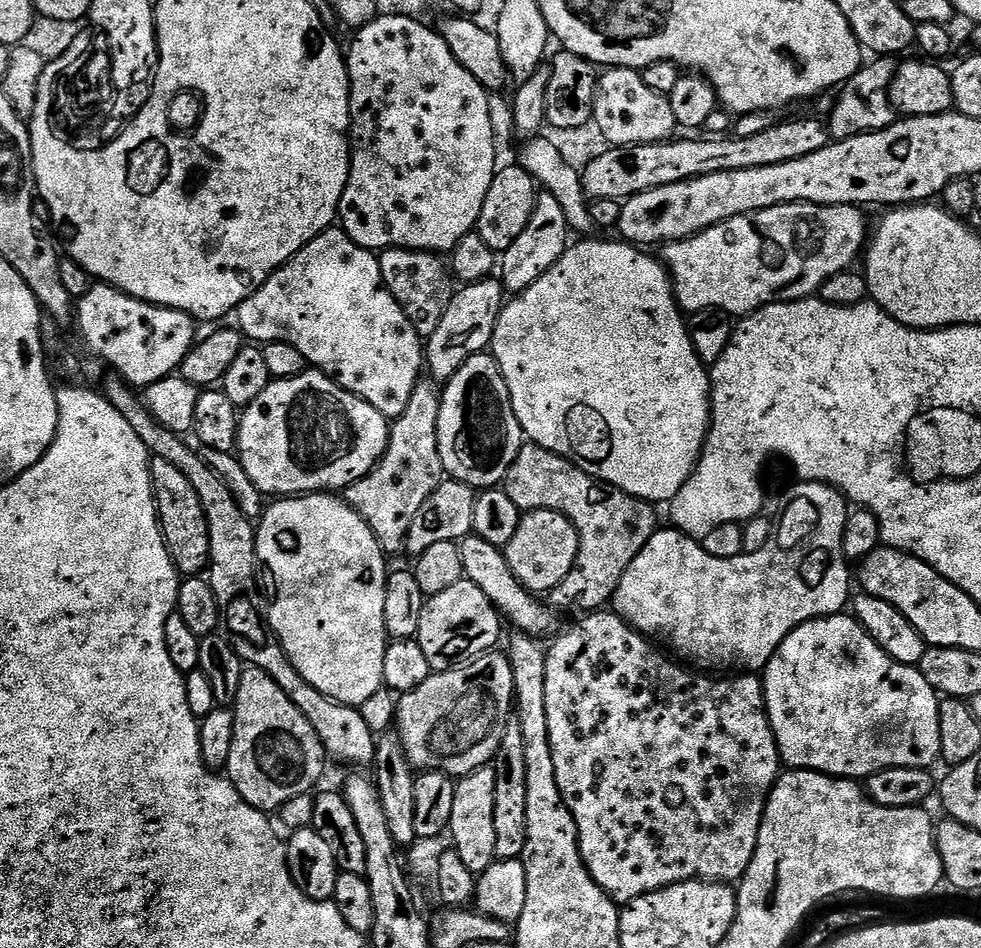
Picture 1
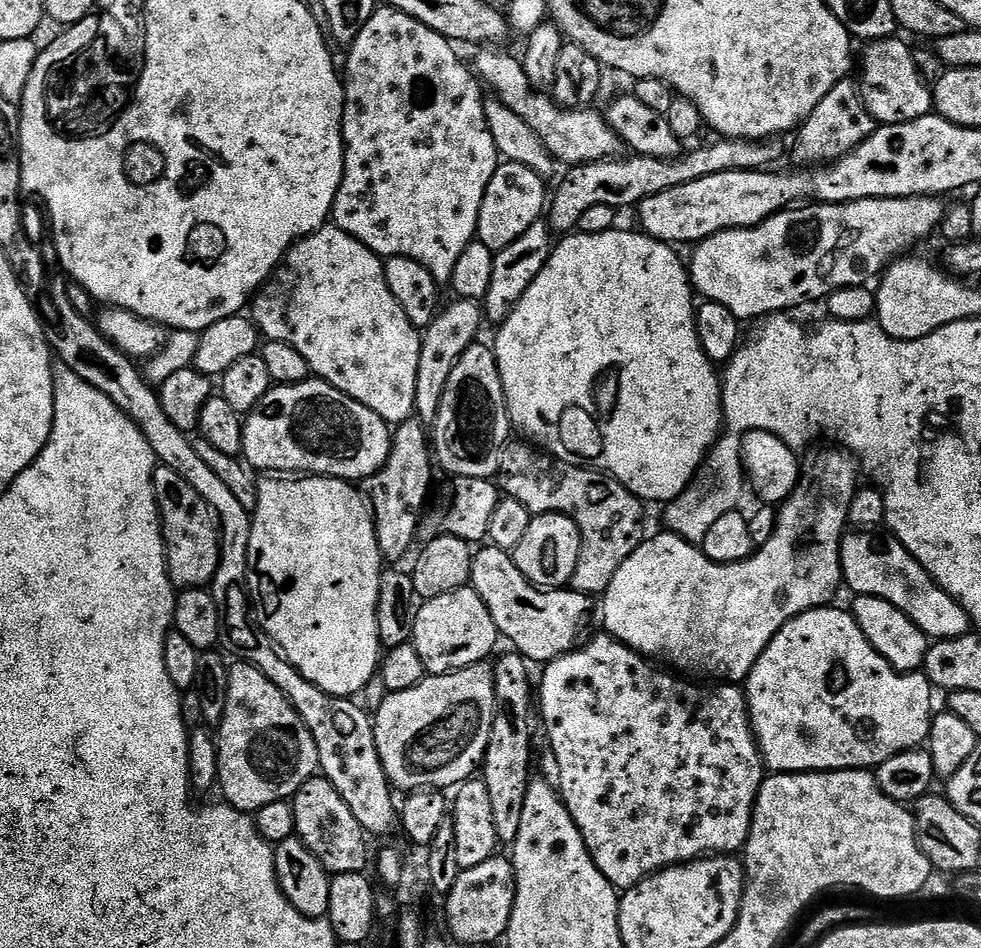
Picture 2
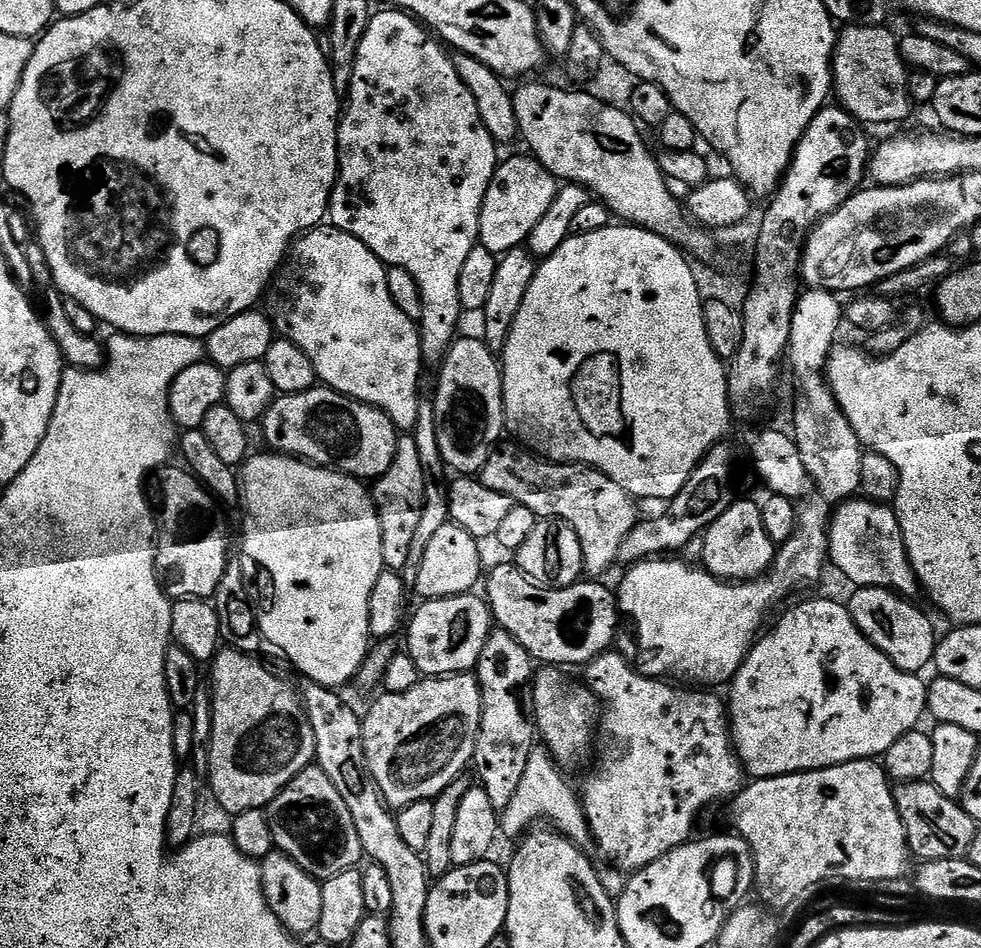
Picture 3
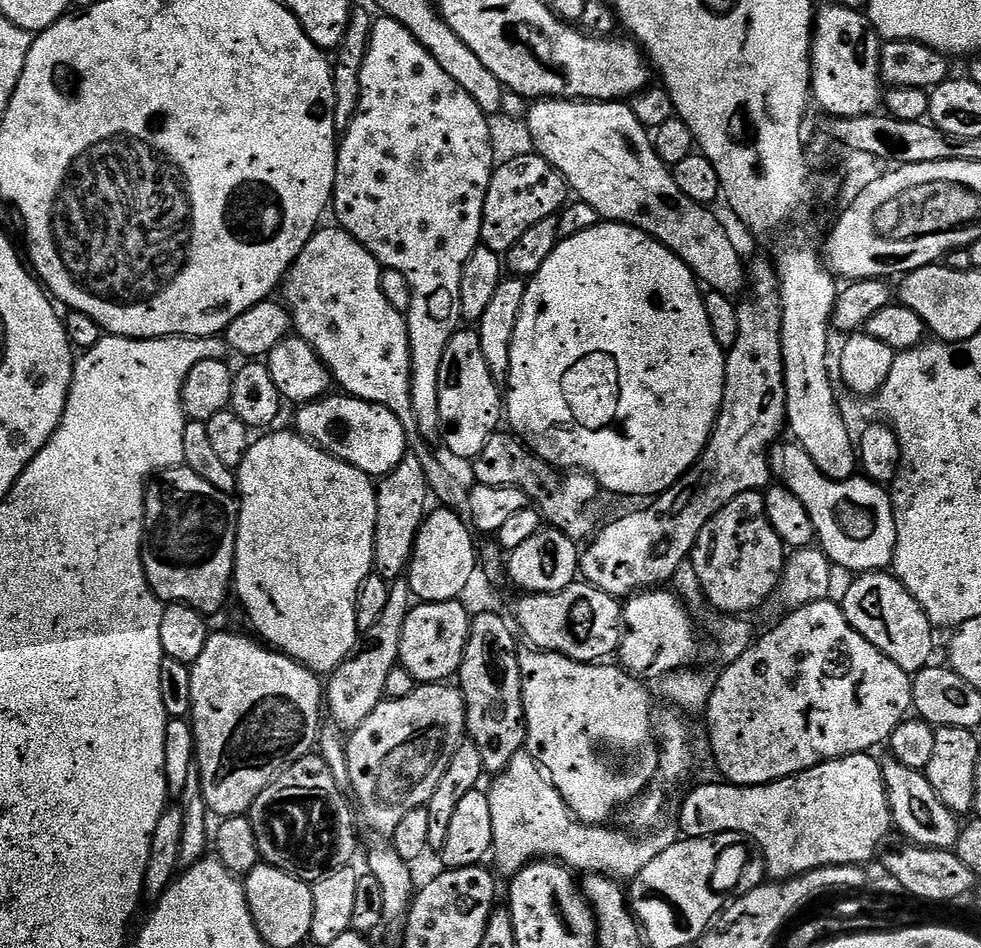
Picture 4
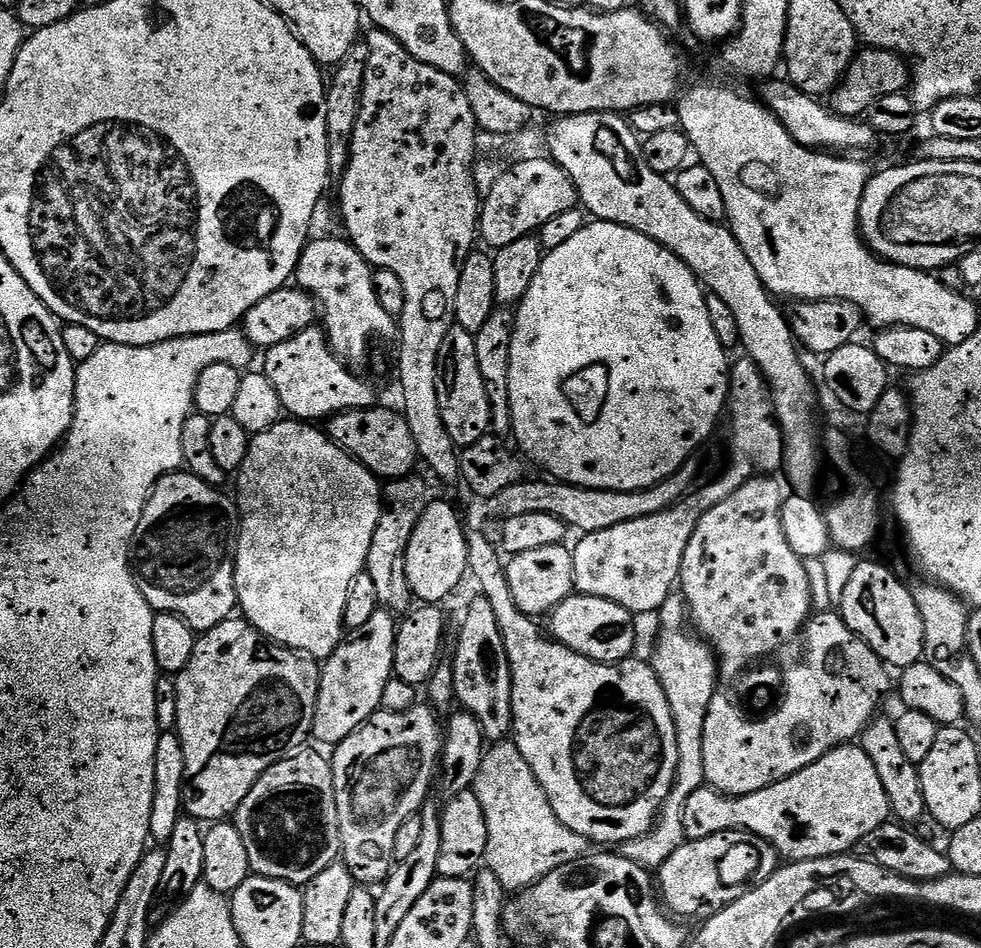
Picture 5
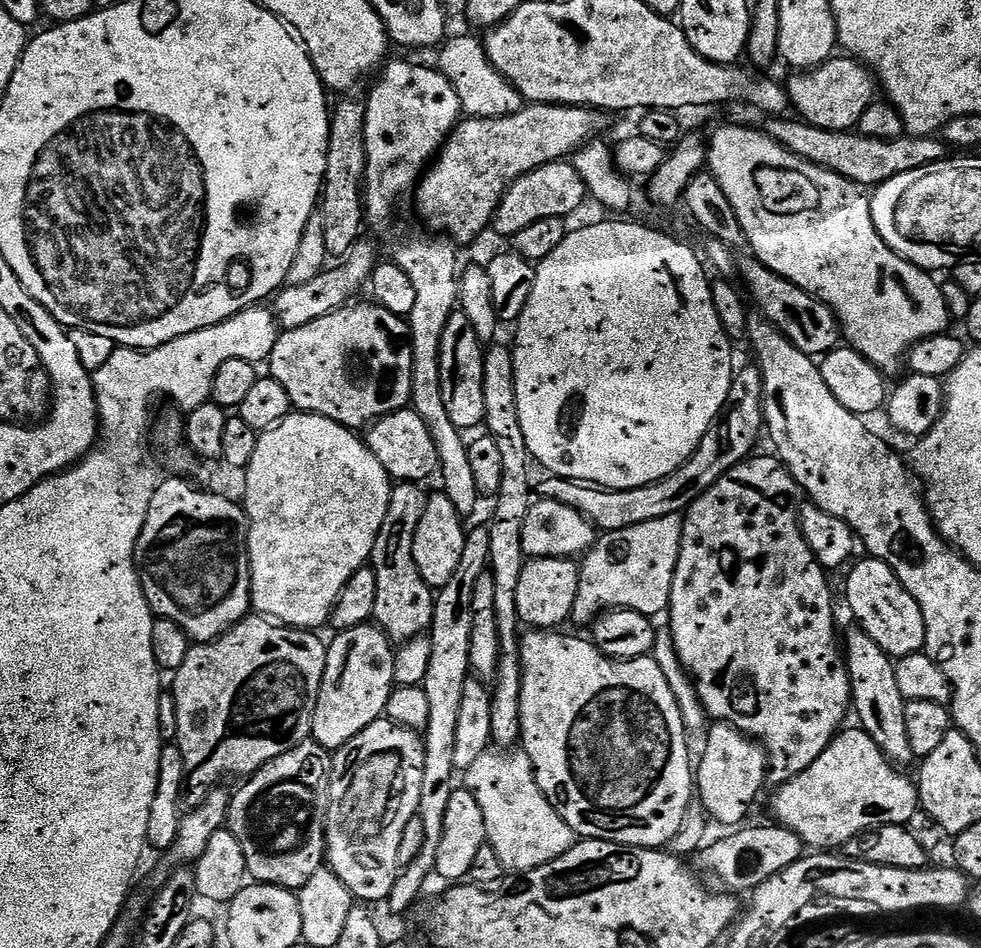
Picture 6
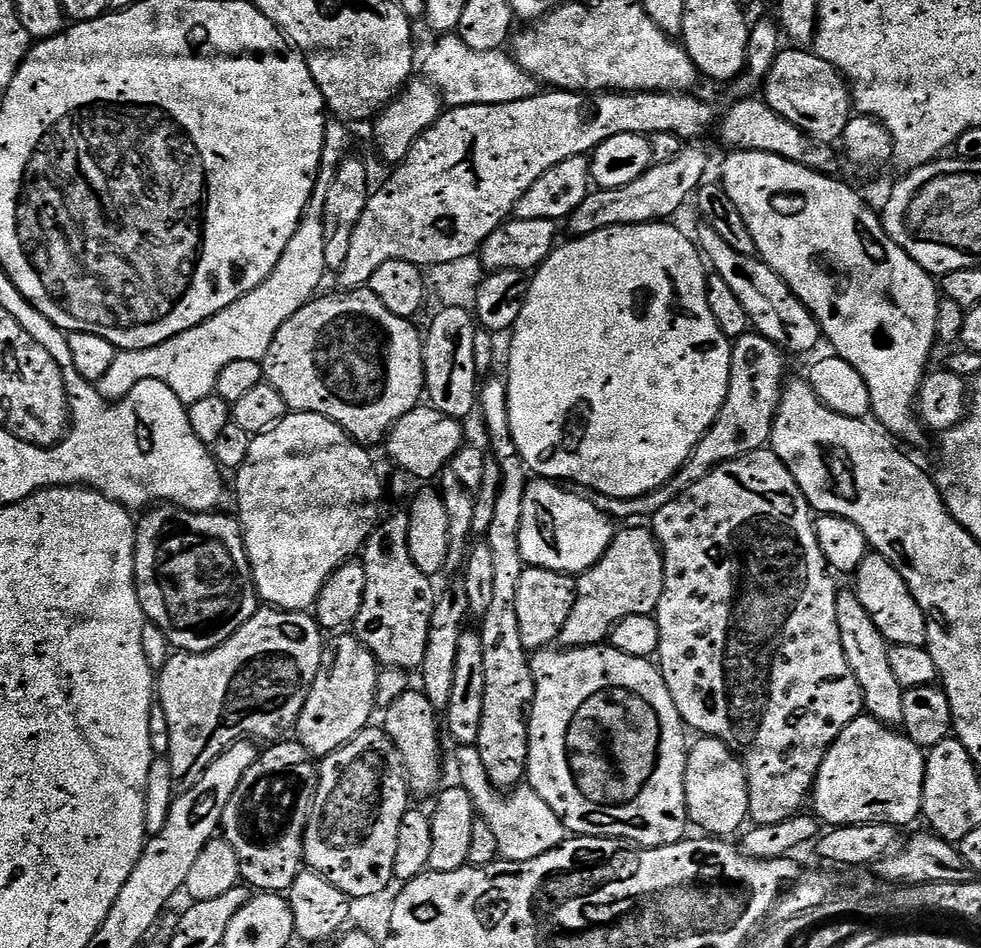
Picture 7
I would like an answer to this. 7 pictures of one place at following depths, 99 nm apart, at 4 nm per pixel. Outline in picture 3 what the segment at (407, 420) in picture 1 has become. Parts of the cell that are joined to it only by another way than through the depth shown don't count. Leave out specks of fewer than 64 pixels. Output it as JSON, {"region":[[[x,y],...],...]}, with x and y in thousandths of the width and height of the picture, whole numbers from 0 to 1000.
{"region":[[[418,458],[409,459],[404,466],[404,478],[398,496],[386,502],[378,516],[379,525],[383,530],[383,541],[389,555],[389,589],[391,598],[397,603],[407,604],[419,592],[422,562],[432,537],[433,517],[434,504],[430,496],[430,486],[426,483],[426,470]]]}

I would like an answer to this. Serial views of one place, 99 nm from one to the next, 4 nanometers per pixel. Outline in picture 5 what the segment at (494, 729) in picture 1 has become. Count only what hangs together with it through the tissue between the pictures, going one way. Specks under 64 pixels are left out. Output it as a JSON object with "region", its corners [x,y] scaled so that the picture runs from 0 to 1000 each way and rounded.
{"region":[[[426,741],[423,745],[415,747],[412,751],[392,751],[385,749],[375,758],[374,764],[367,767],[361,774],[357,774],[347,785],[341,786],[339,793],[343,794],[337,794],[338,815],[343,822],[347,879],[349,880],[349,907],[350,910],[355,912],[355,917],[359,919],[359,925],[363,927],[364,934],[387,935],[400,923],[404,901],[402,897],[402,884],[406,884],[406,874],[410,872],[410,867],[414,867],[414,863],[425,860],[428,853],[431,852],[433,844],[437,843],[439,835],[436,834],[440,831],[440,822],[443,821],[444,814],[446,819],[446,807],[451,802],[451,786],[455,781],[454,773],[451,771],[451,759],[449,764],[449,759],[444,754],[446,754],[445,748],[432,741]]]}

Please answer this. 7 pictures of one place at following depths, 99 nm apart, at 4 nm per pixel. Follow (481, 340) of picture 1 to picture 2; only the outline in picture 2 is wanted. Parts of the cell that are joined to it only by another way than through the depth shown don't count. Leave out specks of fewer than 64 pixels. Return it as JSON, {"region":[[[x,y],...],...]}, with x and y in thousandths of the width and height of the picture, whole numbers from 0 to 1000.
{"region":[[[462,315],[462,321],[452,326],[443,340],[431,347],[426,378],[426,403],[424,404],[424,434],[429,447],[443,448],[446,432],[451,428],[451,416],[455,416],[455,403],[459,403],[459,395],[463,395],[463,386],[467,386],[467,378],[480,363],[486,362],[489,341],[495,334],[490,322],[484,316]]]}

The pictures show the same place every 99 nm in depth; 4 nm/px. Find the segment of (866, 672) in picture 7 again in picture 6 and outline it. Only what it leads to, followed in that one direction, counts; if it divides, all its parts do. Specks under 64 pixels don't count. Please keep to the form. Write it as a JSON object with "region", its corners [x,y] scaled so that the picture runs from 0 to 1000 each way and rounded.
{"region":[[[869,660],[864,667],[864,680],[859,680],[859,691],[864,703],[864,718],[869,725],[869,742],[871,755],[875,758],[876,767],[880,768],[887,778],[899,791],[905,803],[914,808],[931,805],[932,799],[928,791],[928,778],[924,774],[924,757],[919,736],[919,728],[915,728],[915,711],[910,693],[904,692],[876,660]]]}

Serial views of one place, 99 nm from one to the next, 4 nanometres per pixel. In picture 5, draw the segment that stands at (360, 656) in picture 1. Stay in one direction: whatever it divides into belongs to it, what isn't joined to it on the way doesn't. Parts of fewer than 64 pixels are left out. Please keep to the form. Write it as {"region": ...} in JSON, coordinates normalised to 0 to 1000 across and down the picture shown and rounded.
{"region":[[[290,441],[275,454],[262,456],[257,460],[253,482],[243,499],[243,505],[245,505],[243,535],[246,545],[245,579],[241,582],[241,632],[248,653],[260,660],[267,670],[272,671],[280,679],[288,679],[291,684],[299,684],[302,688],[323,698],[329,698],[336,690],[340,690],[340,686],[353,671],[351,661],[353,631],[357,627],[357,618],[363,613],[365,605],[372,602],[375,593],[377,572],[381,568],[381,559],[385,555],[389,535],[389,511],[368,485],[358,481],[351,473],[346,473],[333,455],[326,453],[325,456],[322,451],[325,450],[314,445]]]}

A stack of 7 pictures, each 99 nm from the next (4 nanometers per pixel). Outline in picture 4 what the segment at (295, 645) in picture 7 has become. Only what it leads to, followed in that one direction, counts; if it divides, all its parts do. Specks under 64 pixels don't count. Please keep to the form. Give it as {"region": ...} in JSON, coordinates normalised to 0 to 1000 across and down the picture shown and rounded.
{"region":[[[217,666],[212,672],[210,682],[206,685],[206,690],[202,690],[200,697],[194,701],[196,706],[194,711],[194,741],[196,742],[194,763],[199,781],[199,803],[205,810],[206,838],[209,850],[213,858],[217,862],[222,861],[221,863],[248,861],[256,858],[263,838],[267,838],[267,833],[271,833],[271,829],[278,827],[296,807],[315,796],[323,788],[328,771],[326,747],[328,751],[328,739],[331,737],[332,730],[328,725],[327,714],[306,697],[298,696],[288,688],[280,687],[276,682],[270,681],[264,674],[254,671],[244,671],[241,667]]]}

